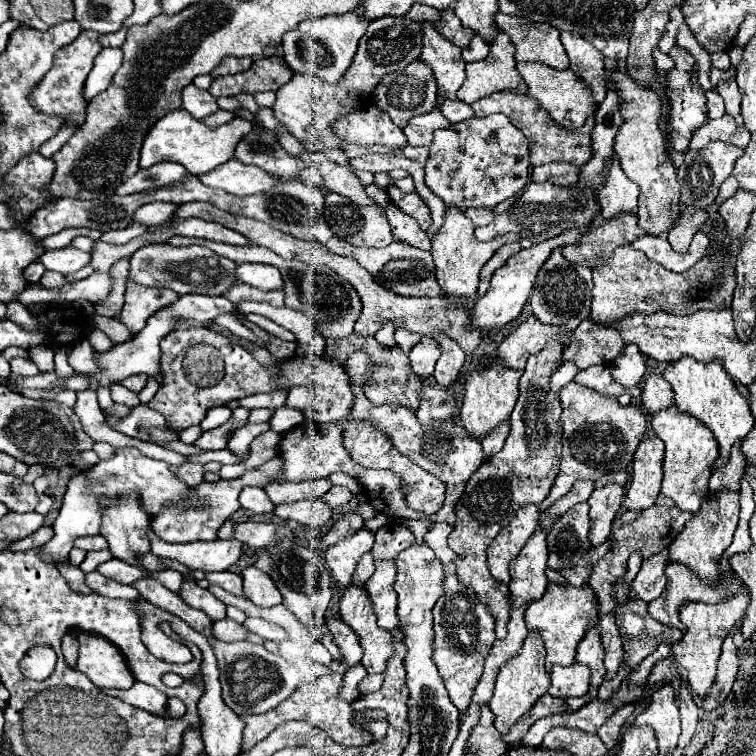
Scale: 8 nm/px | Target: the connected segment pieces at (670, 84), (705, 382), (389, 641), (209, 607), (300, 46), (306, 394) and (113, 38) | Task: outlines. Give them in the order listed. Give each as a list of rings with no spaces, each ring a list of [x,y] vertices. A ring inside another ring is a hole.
[[[673,47],[669,51],[669,57],[675,61],[675,69],[667,73],[667,97],[669,97],[669,121],[667,121],[667,135],[669,135],[669,151],[675,153],[687,153],[691,135],[697,127],[705,125],[709,121],[707,107],[705,107],[705,91],[701,89],[697,81],[697,67],[693,55],[683,47]]]
[[[681,357],[667,365],[667,369],[663,371],[663,377],[671,383],[675,405],[683,413],[689,413],[689,415],[697,417],[699,421],[703,421],[715,433],[715,439],[719,443],[719,459],[715,463],[715,469],[723,467],[729,459],[733,443],[743,441],[745,435],[755,425],[755,417],[751,415],[749,401],[745,397],[741,397],[741,393],[737,391],[737,385],[729,377],[729,373],[725,371],[721,361],[701,363],[693,357]]]
[[[351,585],[341,597],[341,619],[347,623],[359,637],[363,647],[361,665],[369,675],[385,673],[387,659],[393,657],[393,637],[387,631],[377,627],[373,607],[365,595],[363,585]]]
[[[185,581],[181,587],[183,587],[183,589],[179,591],[179,597],[181,597],[187,605],[191,605],[193,609],[205,611],[213,621],[225,619],[225,605],[223,605],[217,597],[213,597],[207,589],[197,587],[195,581]]]
[[[361,7],[349,13],[341,13],[341,15],[325,15],[325,17],[307,19],[299,23],[297,29],[287,31],[283,35],[283,43],[281,43],[283,57],[295,73],[317,75],[321,81],[337,83],[341,75],[347,71],[349,63],[353,61],[353,55],[357,53],[357,43],[365,35],[367,25],[369,25],[369,19],[363,15]]]
[[[295,385],[289,389],[289,397],[287,397],[287,405],[295,407],[295,409],[305,409],[307,403],[311,399],[311,389],[303,387],[303,385]]]
[[[121,27],[121,29],[115,31],[115,33],[101,35],[101,37],[99,37],[99,43],[101,43],[103,47],[121,47],[123,41],[125,41],[125,33],[127,33],[127,29]]]

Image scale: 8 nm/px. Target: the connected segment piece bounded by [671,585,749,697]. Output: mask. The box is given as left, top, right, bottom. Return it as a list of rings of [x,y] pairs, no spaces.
[[[741,585],[741,591],[735,597],[727,597],[721,603],[715,603],[715,605],[685,603],[679,609],[679,619],[687,627],[687,631],[683,633],[679,643],[673,643],[671,649],[673,649],[673,655],[675,655],[677,663],[683,665],[683,669],[687,671],[689,687],[699,697],[705,697],[705,693],[713,685],[713,679],[715,679],[715,673],[717,673],[717,659],[719,659],[719,653],[721,653],[723,639],[729,635],[729,629],[737,621],[741,621],[741,617],[745,615],[747,605],[749,605],[749,589],[745,585]]]

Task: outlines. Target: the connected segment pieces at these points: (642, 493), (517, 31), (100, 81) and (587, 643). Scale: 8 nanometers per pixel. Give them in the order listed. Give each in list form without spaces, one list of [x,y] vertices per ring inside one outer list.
[[[645,437],[637,447],[633,459],[633,481],[625,495],[627,509],[643,511],[655,503],[663,479],[663,449],[665,445],[657,437]]]
[[[495,15],[495,23],[517,47],[517,61],[537,61],[551,69],[567,69],[569,57],[559,41],[559,31],[549,23],[533,23],[525,17]]]
[[[103,49],[97,59],[95,59],[95,67],[91,69],[87,83],[85,83],[85,99],[91,101],[95,95],[99,95],[101,91],[105,91],[111,85],[113,75],[117,73],[117,69],[121,67],[121,59],[123,53],[121,49]]]
[[[593,627],[585,639],[579,643],[577,647],[577,655],[575,655],[575,661],[581,663],[581,665],[587,665],[591,669],[591,681],[589,681],[589,691],[585,697],[579,697],[575,699],[575,705],[567,705],[569,711],[577,711],[579,707],[583,707],[587,701],[595,699],[597,697],[597,689],[607,673],[605,665],[603,665],[603,645],[599,643],[599,627]]]

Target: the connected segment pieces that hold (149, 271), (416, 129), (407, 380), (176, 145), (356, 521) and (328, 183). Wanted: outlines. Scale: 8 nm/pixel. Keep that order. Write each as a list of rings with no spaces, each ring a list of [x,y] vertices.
[[[147,245],[133,253],[129,279],[147,285],[147,287],[169,287],[183,293],[205,293],[205,295],[223,295],[237,283],[235,275],[237,263],[221,257],[205,247],[191,245],[191,247],[173,247],[173,245]]]
[[[435,107],[431,113],[413,117],[407,123],[407,127],[403,127],[403,133],[405,133],[407,143],[411,147],[419,147],[419,145],[429,145],[433,141],[433,131],[435,129],[445,129],[449,125],[451,123],[441,115],[439,107]]]
[[[353,333],[353,335],[349,335],[349,339],[343,339],[343,341],[335,341],[335,343],[327,341],[325,359],[337,361],[337,363],[345,365],[349,353],[355,353],[355,351],[365,351],[365,353],[373,359],[373,363],[375,363],[377,367],[381,367],[381,369],[375,369],[375,371],[369,375],[369,379],[365,381],[365,385],[363,385],[363,393],[365,393],[365,397],[367,397],[371,403],[375,403],[375,405],[401,403],[401,405],[405,405],[405,407],[417,411],[417,407],[419,407],[419,395],[417,395],[417,391],[423,387],[423,381],[413,373],[413,369],[411,369],[411,365],[409,365],[409,357],[407,357],[403,351],[399,351],[399,347],[383,349],[375,339],[357,339],[357,335]]]
[[[177,109],[153,125],[153,131],[149,131],[149,135],[145,137],[145,143],[141,147],[139,165],[141,165],[141,169],[147,169],[161,161],[175,161],[175,163],[181,163],[193,175],[209,173],[209,171],[217,169],[219,165],[227,163],[229,159],[233,159],[233,151],[235,151],[237,143],[251,131],[253,131],[253,125],[251,125],[251,121],[245,121],[245,119],[231,119],[229,123],[225,123],[221,127],[207,127],[199,119],[195,119],[191,113],[187,113],[185,109]]]
[[[347,513],[339,521],[335,521],[335,525],[323,535],[321,541],[327,547],[331,547],[331,545],[335,545],[337,541],[341,541],[341,539],[345,539],[349,535],[355,535],[361,527],[363,527],[363,519],[357,513]]]
[[[309,153],[305,155],[305,159],[319,169],[321,177],[323,177],[323,187],[327,191],[335,191],[335,193],[341,193],[343,197],[351,199],[353,203],[359,203],[359,205],[375,205],[367,193],[365,193],[365,187],[361,185],[361,181],[353,175],[353,171],[345,165],[337,165],[333,161],[329,161],[323,153]]]

